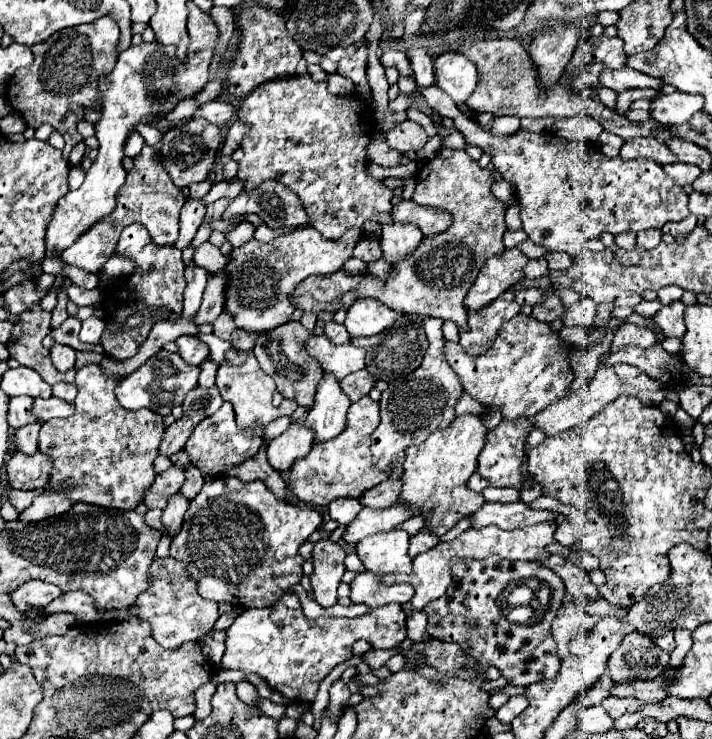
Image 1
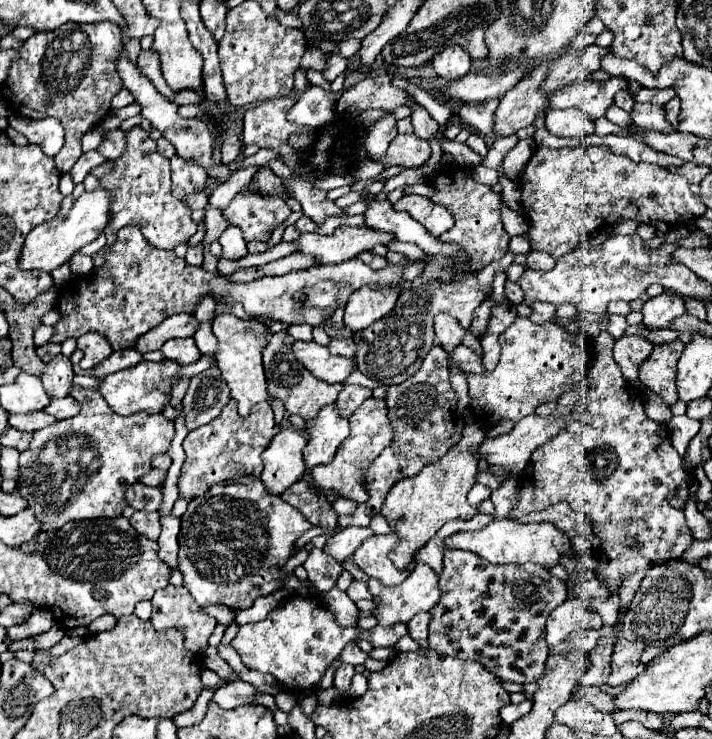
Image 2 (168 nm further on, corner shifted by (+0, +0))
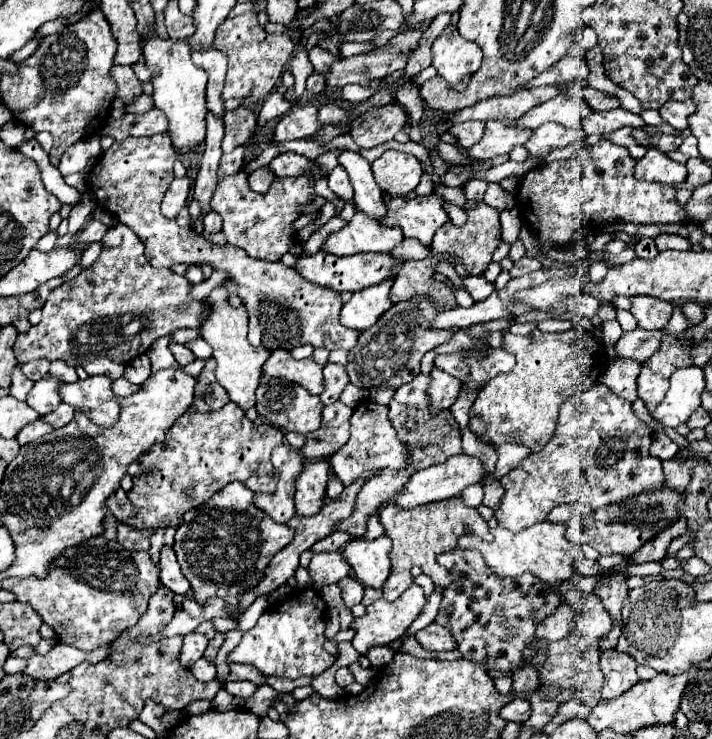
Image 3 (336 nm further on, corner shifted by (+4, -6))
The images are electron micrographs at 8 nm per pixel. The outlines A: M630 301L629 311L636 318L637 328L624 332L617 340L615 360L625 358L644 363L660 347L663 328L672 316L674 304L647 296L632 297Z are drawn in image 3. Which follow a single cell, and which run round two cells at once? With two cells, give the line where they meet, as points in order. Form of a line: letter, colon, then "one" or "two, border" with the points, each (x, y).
A: two, border (637, 327), (640, 326), (646, 330), (662, 330)

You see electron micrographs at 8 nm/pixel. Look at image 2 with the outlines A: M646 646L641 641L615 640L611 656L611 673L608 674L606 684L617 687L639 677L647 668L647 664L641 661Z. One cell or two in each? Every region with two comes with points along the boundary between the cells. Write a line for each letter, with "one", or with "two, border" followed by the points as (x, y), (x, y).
A: one

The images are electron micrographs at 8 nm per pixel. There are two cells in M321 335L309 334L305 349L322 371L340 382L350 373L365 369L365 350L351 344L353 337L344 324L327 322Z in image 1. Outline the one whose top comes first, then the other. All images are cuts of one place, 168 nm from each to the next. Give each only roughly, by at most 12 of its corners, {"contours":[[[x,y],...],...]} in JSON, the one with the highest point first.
{"contours":[[[327,322],[323,334],[336,345],[353,339],[344,324]],[[309,334],[309,357],[340,382],[365,369],[365,350]]]}

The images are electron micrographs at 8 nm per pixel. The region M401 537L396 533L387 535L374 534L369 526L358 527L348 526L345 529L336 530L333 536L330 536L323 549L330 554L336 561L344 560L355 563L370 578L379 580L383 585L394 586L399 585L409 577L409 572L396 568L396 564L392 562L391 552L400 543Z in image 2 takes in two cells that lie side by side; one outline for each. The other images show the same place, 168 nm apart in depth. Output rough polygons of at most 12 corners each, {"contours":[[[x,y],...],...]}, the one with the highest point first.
{"contours":[[[369,526],[336,530],[323,549],[338,562],[374,532]],[[374,534],[354,551],[350,561],[383,585],[409,577],[397,569],[391,552],[401,537]]]}

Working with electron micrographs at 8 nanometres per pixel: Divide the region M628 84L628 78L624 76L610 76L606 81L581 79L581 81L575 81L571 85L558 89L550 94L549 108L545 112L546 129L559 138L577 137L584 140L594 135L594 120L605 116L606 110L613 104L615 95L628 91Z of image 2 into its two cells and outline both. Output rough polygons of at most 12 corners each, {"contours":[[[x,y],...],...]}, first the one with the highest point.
{"contours":[[[628,78],[581,79],[551,93],[548,109],[605,116]],[[548,109],[545,127],[556,137],[584,140],[595,121],[580,109]]]}

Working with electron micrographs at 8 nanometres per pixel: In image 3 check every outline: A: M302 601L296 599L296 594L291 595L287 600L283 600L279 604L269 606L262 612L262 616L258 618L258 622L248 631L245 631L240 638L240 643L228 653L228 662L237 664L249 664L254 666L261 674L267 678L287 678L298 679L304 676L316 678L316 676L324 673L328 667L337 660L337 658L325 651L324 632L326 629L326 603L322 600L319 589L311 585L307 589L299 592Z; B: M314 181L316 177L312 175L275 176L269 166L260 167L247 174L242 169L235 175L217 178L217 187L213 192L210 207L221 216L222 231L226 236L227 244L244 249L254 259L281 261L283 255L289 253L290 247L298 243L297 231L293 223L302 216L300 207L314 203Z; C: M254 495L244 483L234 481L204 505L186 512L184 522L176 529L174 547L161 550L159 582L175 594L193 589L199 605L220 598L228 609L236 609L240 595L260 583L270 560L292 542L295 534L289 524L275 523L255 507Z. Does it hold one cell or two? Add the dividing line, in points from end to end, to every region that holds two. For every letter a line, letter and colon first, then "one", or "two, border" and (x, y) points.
A: one
B: two, border (247, 174), (248, 185), (255, 192), (259, 193), (267, 190), (275, 176)
C: two, border (173, 548), (181, 572), (191, 588)

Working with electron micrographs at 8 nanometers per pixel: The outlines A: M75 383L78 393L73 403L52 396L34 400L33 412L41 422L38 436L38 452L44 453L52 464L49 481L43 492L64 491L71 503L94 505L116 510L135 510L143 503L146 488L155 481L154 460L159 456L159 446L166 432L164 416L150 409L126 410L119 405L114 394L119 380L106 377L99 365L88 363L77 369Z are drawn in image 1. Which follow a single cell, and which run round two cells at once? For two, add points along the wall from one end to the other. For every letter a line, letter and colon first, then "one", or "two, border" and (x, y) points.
A: two, border (73, 403), (74, 412), (69, 416), (64, 418), (54, 417), (41, 423)

